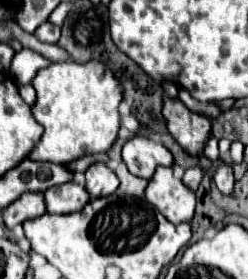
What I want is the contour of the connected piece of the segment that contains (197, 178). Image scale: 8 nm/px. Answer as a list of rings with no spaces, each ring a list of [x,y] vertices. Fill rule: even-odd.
[[[195,166],[195,168],[189,168],[187,172],[185,172],[185,176],[183,176],[183,184],[187,186],[187,188],[191,188],[193,192],[197,190],[197,186],[199,186],[199,182],[203,180],[203,172],[201,172],[201,168],[199,166]]]

